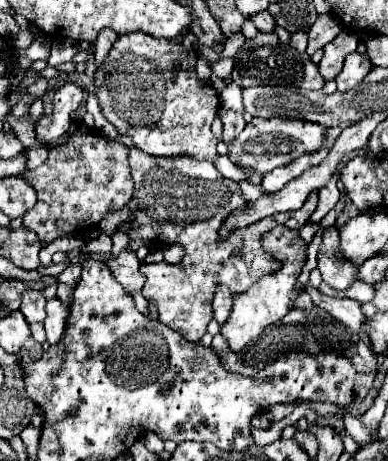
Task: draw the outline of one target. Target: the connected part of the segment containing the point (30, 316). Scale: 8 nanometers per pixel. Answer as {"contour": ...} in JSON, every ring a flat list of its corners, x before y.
{"contour":[[33,289,23,291,19,311,25,315,25,319,29,323,43,321,45,319,45,299,43,299,43,295,39,291,33,291]]}

